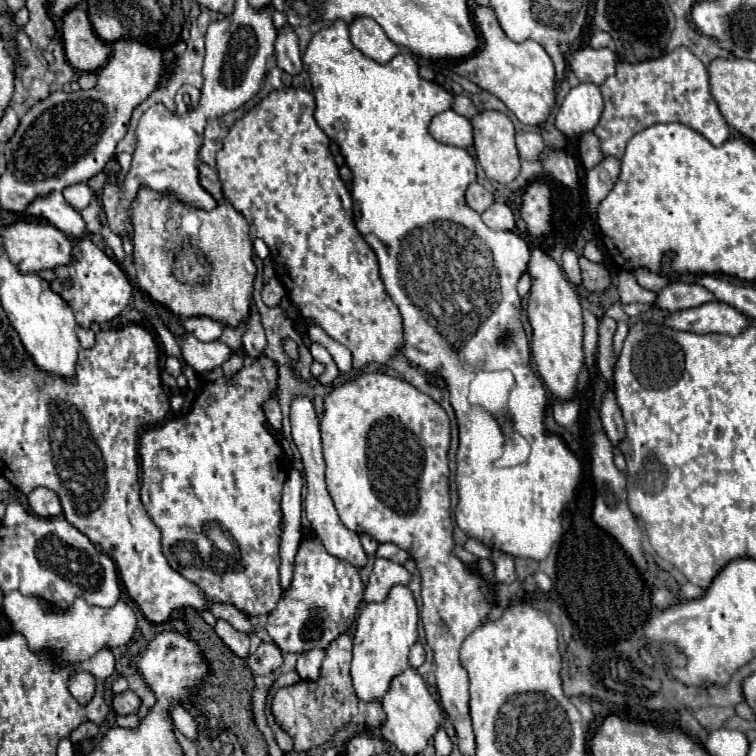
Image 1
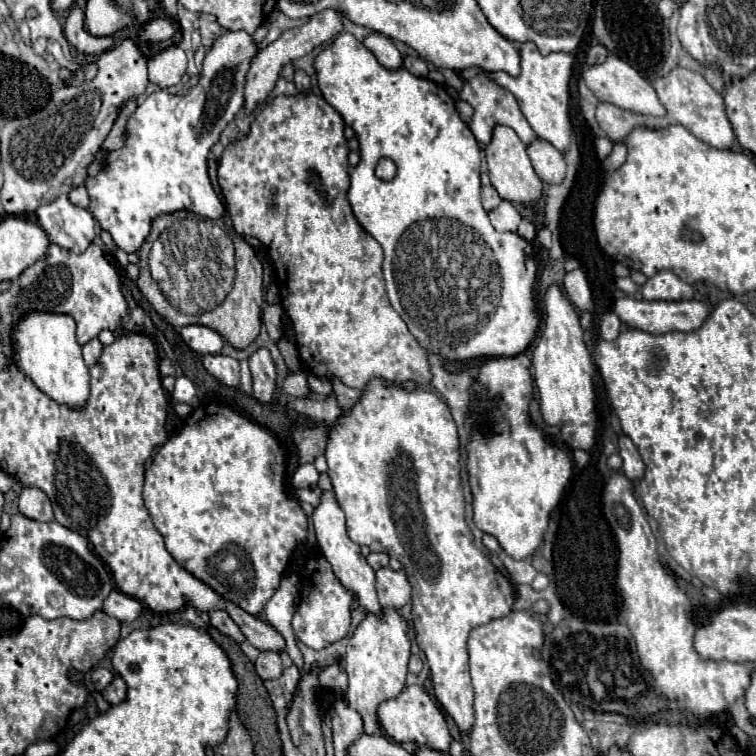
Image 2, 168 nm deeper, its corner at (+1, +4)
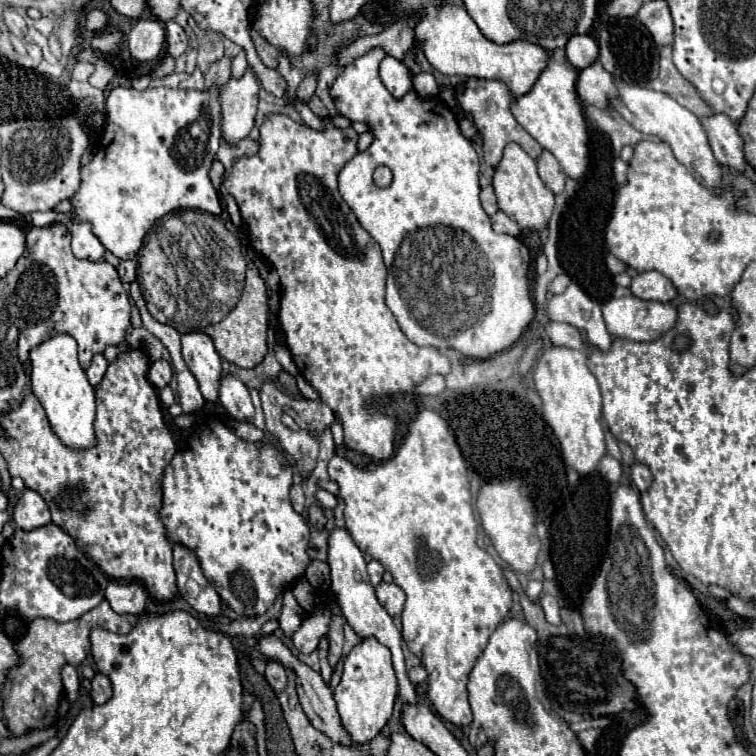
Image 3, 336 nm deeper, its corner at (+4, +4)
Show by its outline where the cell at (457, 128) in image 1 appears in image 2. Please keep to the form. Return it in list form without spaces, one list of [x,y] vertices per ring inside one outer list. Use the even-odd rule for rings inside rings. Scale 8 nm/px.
[[[483,71],[465,83],[463,89],[459,92],[459,99],[467,101],[473,107],[473,119],[471,119],[471,123],[469,123],[469,129],[471,129],[471,133],[475,135],[475,139],[481,141],[481,143],[489,143],[489,141],[491,141],[491,129],[493,129],[493,125],[497,125],[497,123],[511,127],[525,145],[529,145],[529,143],[537,137],[537,135],[533,133],[533,129],[529,127],[527,119],[523,117],[523,113],[519,111],[519,105],[517,105],[515,97],[513,97],[507,89],[503,89],[501,85],[493,83],[493,81],[487,77],[487,73],[483,73]]]

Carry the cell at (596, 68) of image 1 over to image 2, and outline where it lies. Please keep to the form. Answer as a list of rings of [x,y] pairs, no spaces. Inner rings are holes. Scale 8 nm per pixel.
[[[609,55],[603,63],[585,67],[583,69],[583,81],[587,83],[587,87],[595,93],[595,97],[599,101],[613,103],[621,109],[643,113],[643,115],[655,115],[655,117],[665,115],[665,107],[659,103],[655,89],[649,85],[649,81],[643,79],[629,63],[623,63],[617,55]]]

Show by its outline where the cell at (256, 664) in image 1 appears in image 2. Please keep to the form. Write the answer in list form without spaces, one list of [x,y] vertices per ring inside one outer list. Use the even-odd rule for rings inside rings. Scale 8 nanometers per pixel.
[[[261,651],[255,659],[255,671],[261,679],[277,679],[283,671],[281,657],[277,651]]]

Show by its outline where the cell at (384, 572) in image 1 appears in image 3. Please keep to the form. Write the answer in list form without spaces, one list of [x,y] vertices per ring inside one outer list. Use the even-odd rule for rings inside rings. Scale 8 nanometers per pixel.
[[[382,581],[382,583],[376,587],[376,597],[378,597],[380,605],[382,605],[392,617],[396,617],[396,615],[402,613],[406,595],[404,595],[404,591],[402,591],[398,585],[394,585],[394,583],[384,583],[384,581]]]

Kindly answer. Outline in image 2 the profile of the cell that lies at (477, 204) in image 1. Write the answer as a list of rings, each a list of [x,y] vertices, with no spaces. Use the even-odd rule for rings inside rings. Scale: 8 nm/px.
[[[489,185],[489,187],[481,187],[481,201],[483,201],[483,209],[491,211],[501,203],[499,193]]]

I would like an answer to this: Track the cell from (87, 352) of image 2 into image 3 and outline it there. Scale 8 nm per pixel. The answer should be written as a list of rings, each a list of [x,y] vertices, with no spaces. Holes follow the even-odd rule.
[[[96,355],[96,357],[92,359],[92,365],[90,365],[88,371],[86,371],[88,381],[90,381],[92,387],[96,387],[96,385],[100,383],[100,379],[102,379],[104,373],[106,373],[106,369],[108,369],[108,361],[104,359],[104,355]]]

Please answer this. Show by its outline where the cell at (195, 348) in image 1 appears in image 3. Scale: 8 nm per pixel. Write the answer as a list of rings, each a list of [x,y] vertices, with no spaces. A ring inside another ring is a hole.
[[[226,375],[222,377],[222,385],[220,385],[220,403],[224,405],[224,409],[228,411],[228,415],[236,421],[250,421],[254,419],[254,405],[250,399],[250,393],[246,389],[246,385],[232,377]]]

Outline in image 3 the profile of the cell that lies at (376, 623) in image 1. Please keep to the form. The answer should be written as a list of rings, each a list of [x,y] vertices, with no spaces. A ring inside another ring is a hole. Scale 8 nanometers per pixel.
[[[374,637],[360,641],[360,645],[356,645],[344,659],[342,681],[334,689],[334,701],[338,707],[342,727],[348,731],[352,743],[356,745],[368,743],[380,733],[380,729],[392,715],[396,695],[398,695],[398,681],[392,669],[388,647],[380,645]]]

